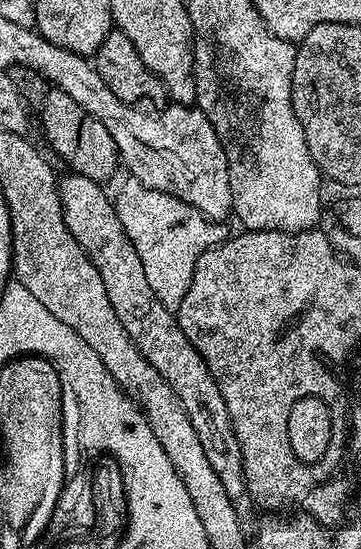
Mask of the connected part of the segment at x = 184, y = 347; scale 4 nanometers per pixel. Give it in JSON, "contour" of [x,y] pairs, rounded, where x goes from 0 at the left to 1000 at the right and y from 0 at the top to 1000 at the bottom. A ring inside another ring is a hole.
{"contour":[[[188,313],[180,319],[163,326],[161,344],[194,430],[216,437],[260,488],[271,488],[283,525],[294,525],[294,539],[305,539],[305,561],[316,561],[316,576],[327,576],[338,597],[349,597],[349,612],[360,612],[382,641],[438,670],[438,685],[482,707],[482,721],[504,729],[504,743],[515,743],[515,758],[526,758],[526,772],[537,772],[537,787],[548,787],[548,801],[571,821],[571,838],[582,838],[582,852],[593,852],[604,874],[615,874],[615,889],[626,889],[648,933],[659,933],[668,951],[695,953],[704,916],[670,852],[670,820],[626,729],[615,729],[615,714],[571,656],[560,656],[537,627],[515,619],[515,605],[504,605],[485,570],[463,565],[449,546],[427,539],[427,525],[404,512],[393,474],[382,474],[382,459],[371,459],[371,444],[360,444],[338,415],[338,401],[327,401],[321,370],[288,348],[291,341],[224,317]]]}

